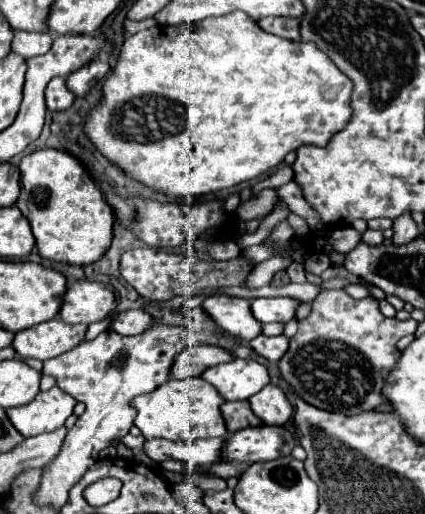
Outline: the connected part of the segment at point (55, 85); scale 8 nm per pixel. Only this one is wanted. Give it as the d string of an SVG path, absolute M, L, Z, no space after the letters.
M54 77L46 87L46 107L48 111L62 111L74 103L76 95L66 87L64 77Z

